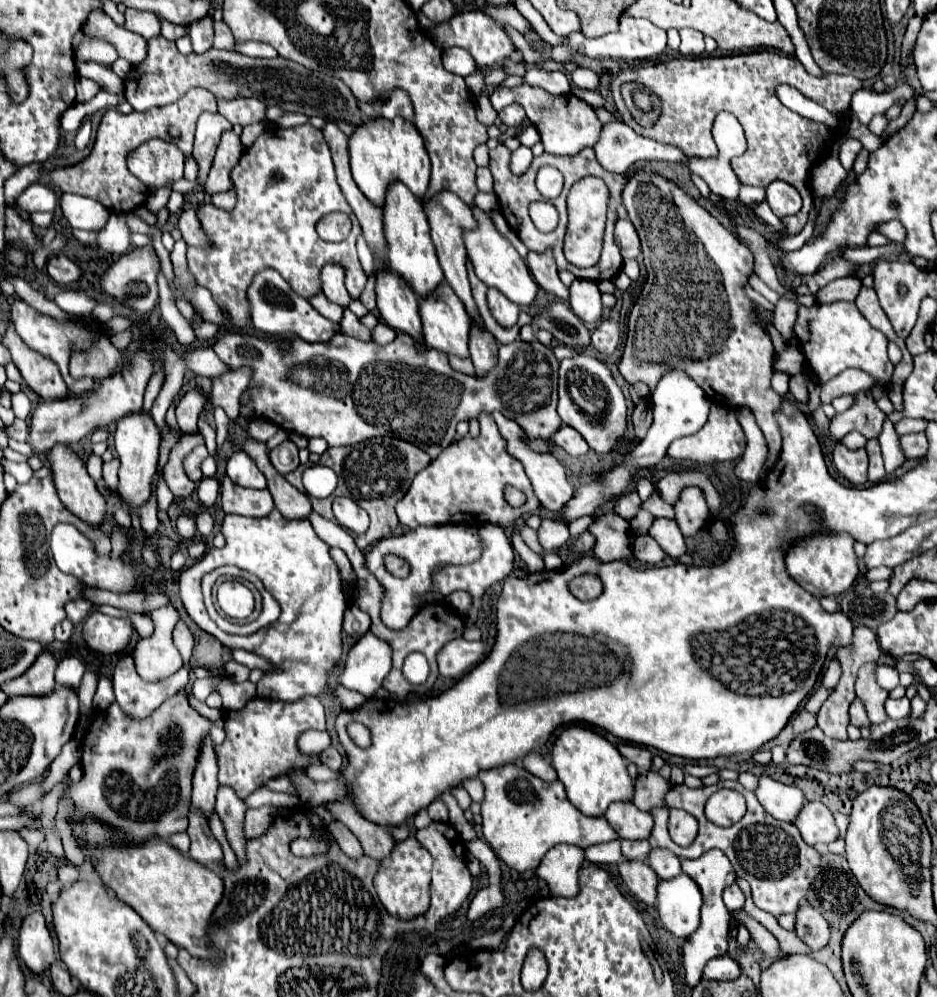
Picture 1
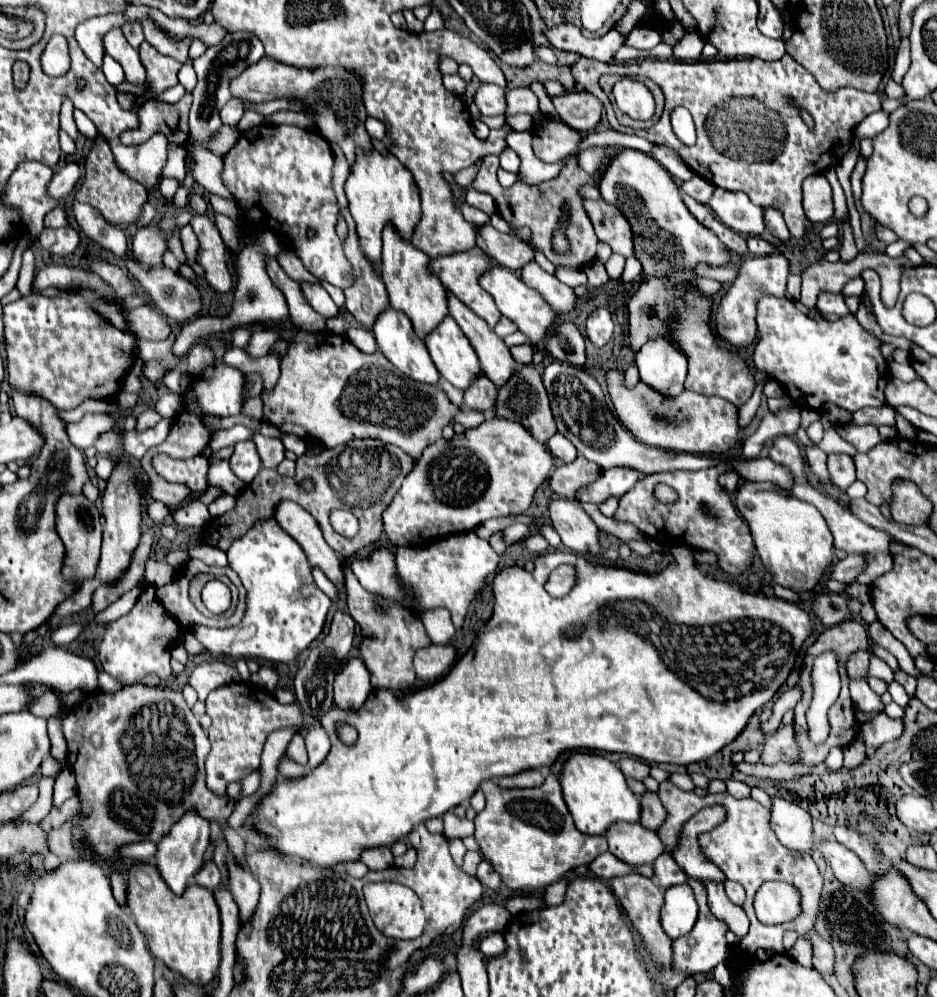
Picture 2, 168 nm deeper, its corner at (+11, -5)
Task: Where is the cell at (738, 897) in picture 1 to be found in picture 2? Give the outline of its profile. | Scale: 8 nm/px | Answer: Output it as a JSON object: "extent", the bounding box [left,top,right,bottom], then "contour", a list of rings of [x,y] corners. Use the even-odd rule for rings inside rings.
{"extent":[724,880,746,906],"contour":[[[726,880],[726,882],[724,882],[724,886],[726,886],[726,894],[728,894],[728,898],[730,898],[734,904],[742,906],[742,904],[744,904],[744,898],[746,898],[742,884],[736,884],[736,882]]]}

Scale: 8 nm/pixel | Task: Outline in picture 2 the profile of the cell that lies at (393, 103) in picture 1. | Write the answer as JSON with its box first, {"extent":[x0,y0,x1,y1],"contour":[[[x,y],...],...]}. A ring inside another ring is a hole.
{"extent":[366,118,386,140],"contour":[[[368,118],[366,120],[366,130],[368,130],[370,138],[374,138],[374,140],[382,140],[386,136],[384,124],[380,120],[376,120],[376,118]]]}

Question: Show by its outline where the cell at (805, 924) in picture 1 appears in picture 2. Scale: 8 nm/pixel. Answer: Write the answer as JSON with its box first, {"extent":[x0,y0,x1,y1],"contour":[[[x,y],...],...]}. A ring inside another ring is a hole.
{"extent":[806,932,834,974],"contour":[[[810,932],[806,938],[814,944],[814,968],[822,974],[834,974],[834,952],[832,946],[818,934]]]}

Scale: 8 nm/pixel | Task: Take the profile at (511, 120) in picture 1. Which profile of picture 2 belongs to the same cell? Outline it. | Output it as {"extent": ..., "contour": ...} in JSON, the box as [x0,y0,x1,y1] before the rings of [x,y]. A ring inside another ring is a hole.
{"extent":[474,82,506,116],"contour":[[[480,82],[476,94],[474,94],[474,104],[484,116],[496,116],[504,114],[506,110],[506,98],[504,98],[504,88],[496,84],[484,84]]]}

